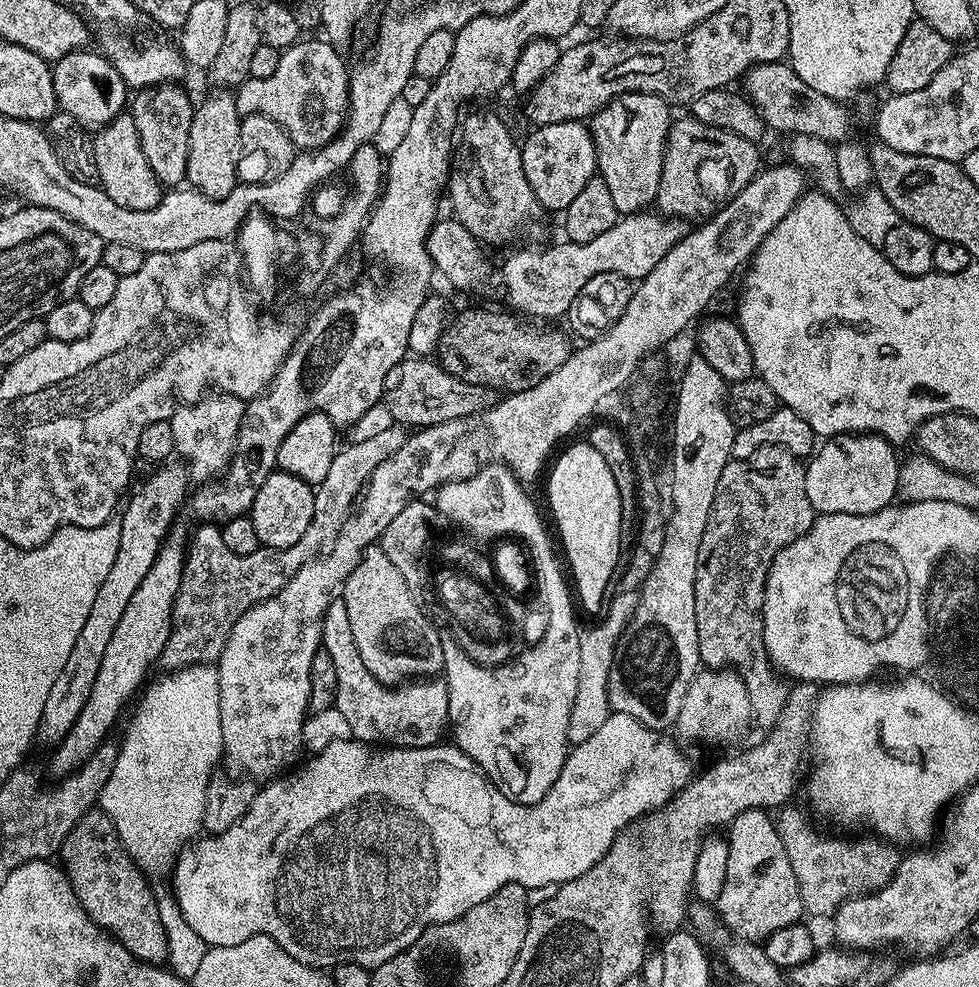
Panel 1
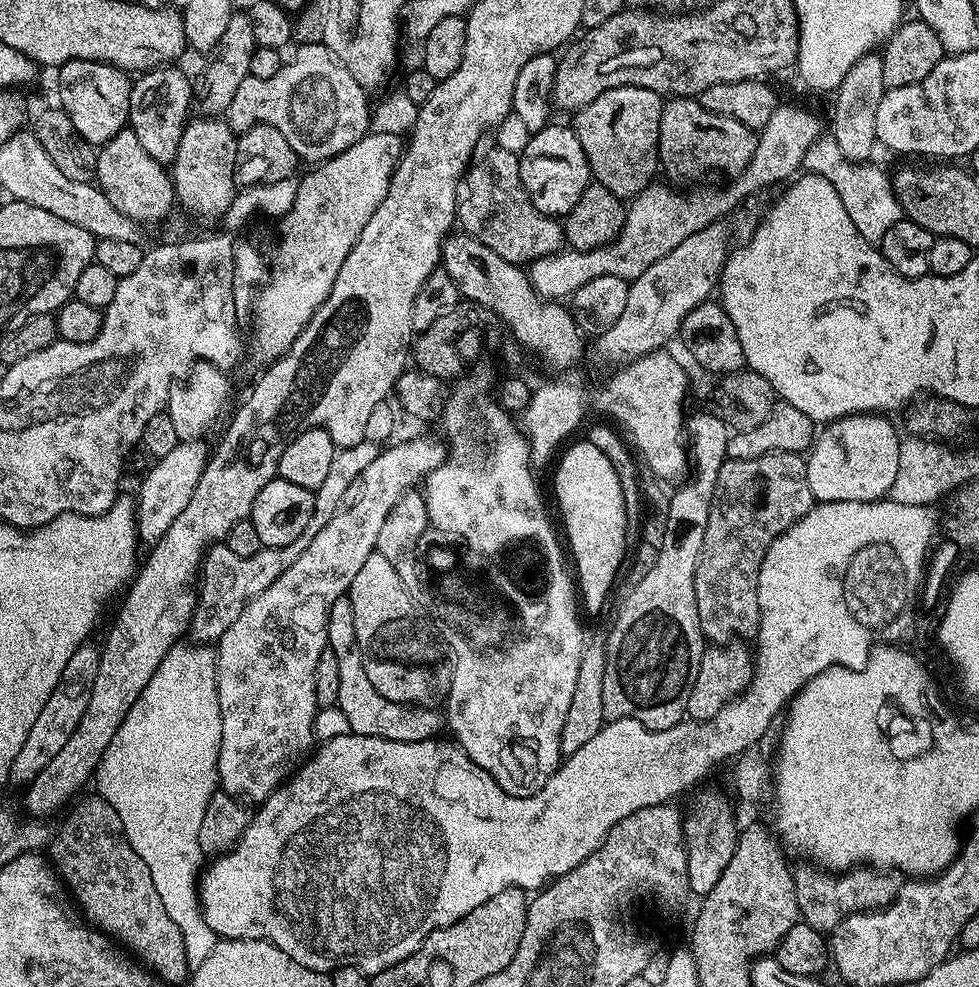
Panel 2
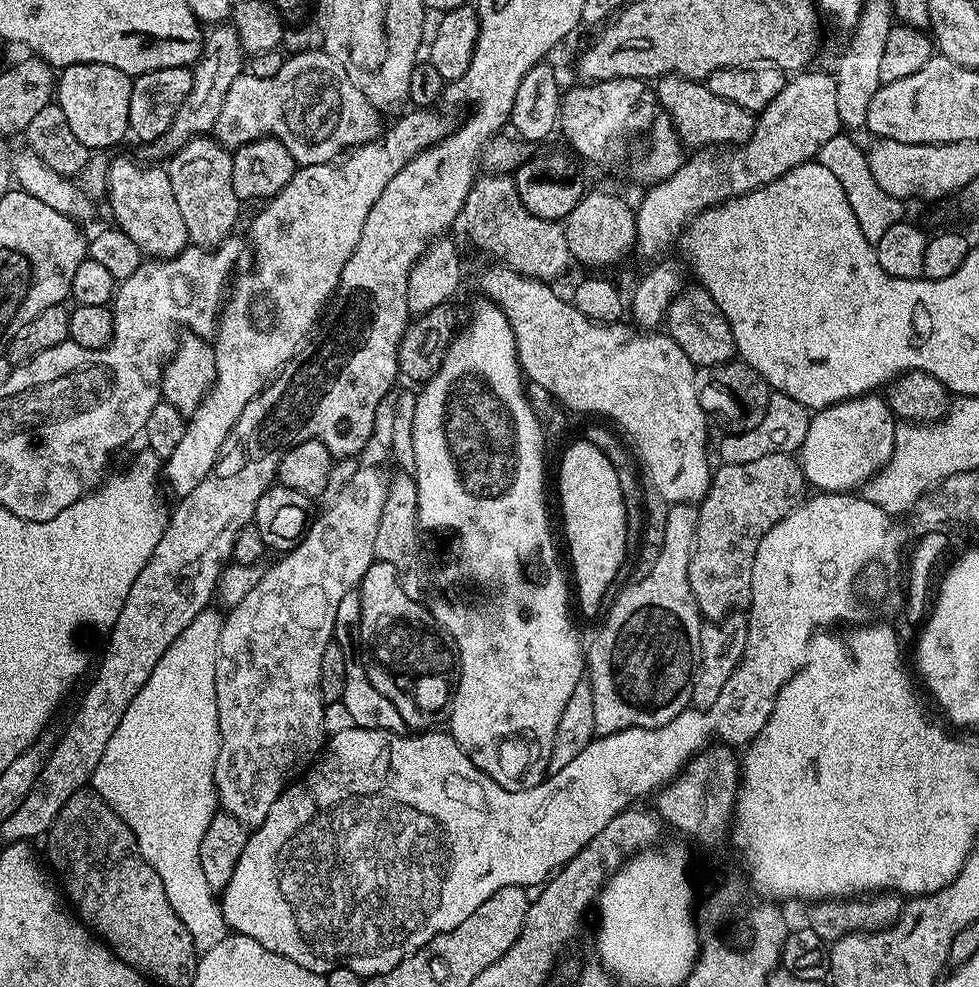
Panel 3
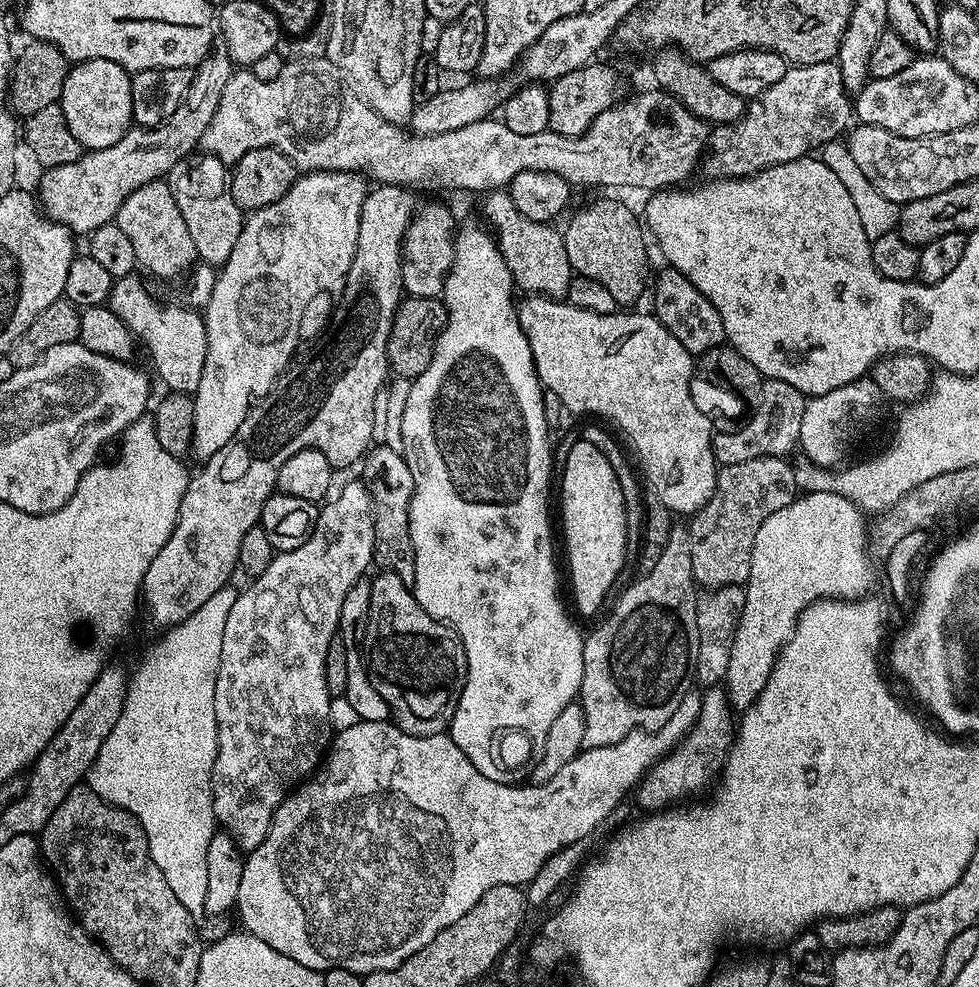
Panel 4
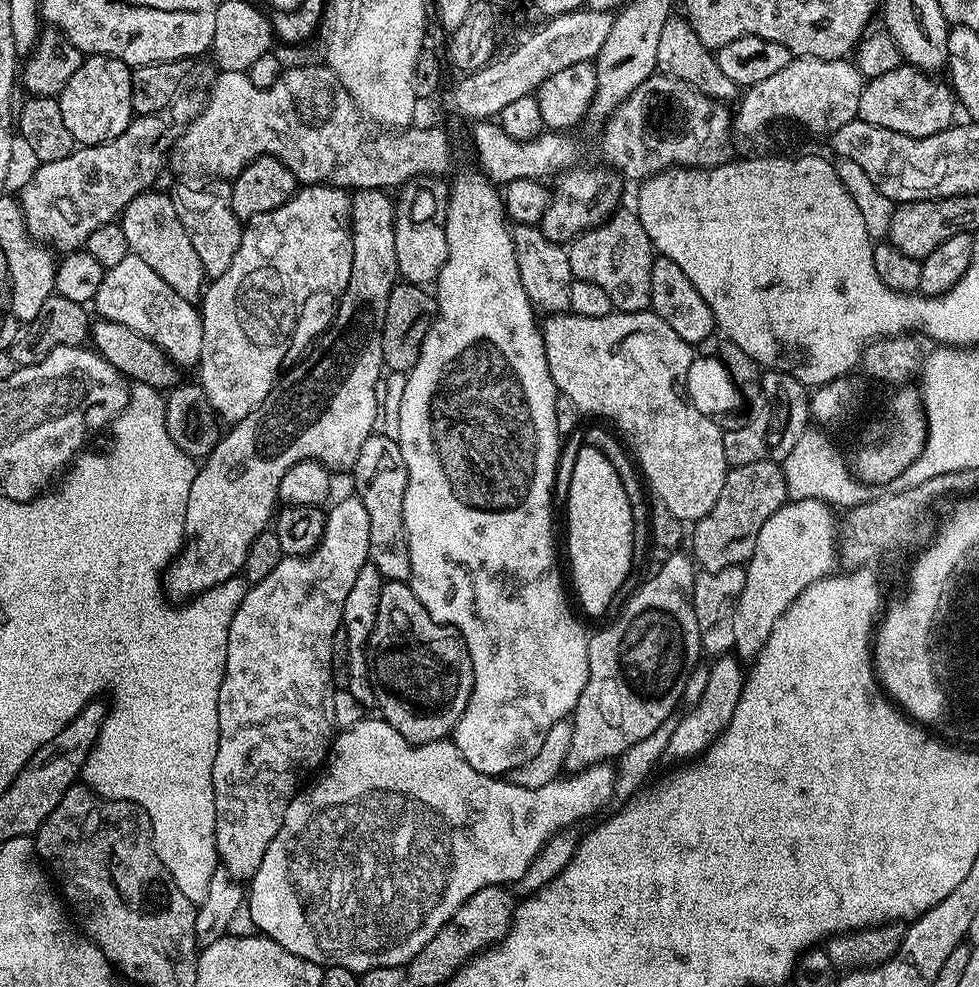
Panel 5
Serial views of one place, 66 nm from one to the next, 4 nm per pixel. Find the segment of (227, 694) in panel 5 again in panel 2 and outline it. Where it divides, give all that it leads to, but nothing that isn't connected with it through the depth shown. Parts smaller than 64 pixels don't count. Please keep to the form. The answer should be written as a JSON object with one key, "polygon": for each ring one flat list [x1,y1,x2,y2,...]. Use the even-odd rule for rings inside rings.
{"polygon":[[420,436,417,440,392,444,385,452,384,449,377,451,374,462,360,472,351,497,352,505,350,500,347,506,335,512,326,526,315,529,306,550,302,550,292,565,282,570,282,574,278,574,278,578,274,578,274,582,262,590,262,594,252,599,242,614,230,622,230,630,220,636,215,649,222,742,216,763,216,779,219,787,231,796,245,802,263,802,312,755,317,743,314,720,318,711,314,694,314,666,318,666,318,657,328,647,330,606,334,606,334,602,347,593,359,568,365,564,366,558,370,558,378,542,378,533,382,531,382,522,386,522,386,514,394,510,398,498,413,491,444,463,446,448,437,440]]}

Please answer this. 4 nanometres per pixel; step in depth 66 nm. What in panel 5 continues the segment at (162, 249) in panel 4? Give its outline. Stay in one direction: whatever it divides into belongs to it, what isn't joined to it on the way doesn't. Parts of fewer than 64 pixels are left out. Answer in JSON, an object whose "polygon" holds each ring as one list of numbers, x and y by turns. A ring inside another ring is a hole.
{"polygon":[[149,190,134,198,124,207,119,217,118,223,122,234,126,234,128,251,131,255,142,258,142,262,146,262,146,266,150,266,150,270,154,270,154,274,158,274,158,278,162,278,162,282,174,290,174,294,193,302,199,301,206,287,202,261,190,243,186,226,182,226,178,218,171,195,167,191,156,191]]}

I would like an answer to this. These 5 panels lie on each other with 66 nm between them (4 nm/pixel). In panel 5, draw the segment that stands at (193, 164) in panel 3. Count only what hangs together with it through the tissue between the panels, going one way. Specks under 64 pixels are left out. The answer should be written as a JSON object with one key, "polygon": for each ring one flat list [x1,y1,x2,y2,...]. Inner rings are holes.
{"polygon":[[180,188,171,193,171,198,182,226,186,226,186,234,190,234,190,243,202,261,205,277,226,274,230,262,234,262,234,254,238,254,242,231,242,222,232,209,229,189]]}

